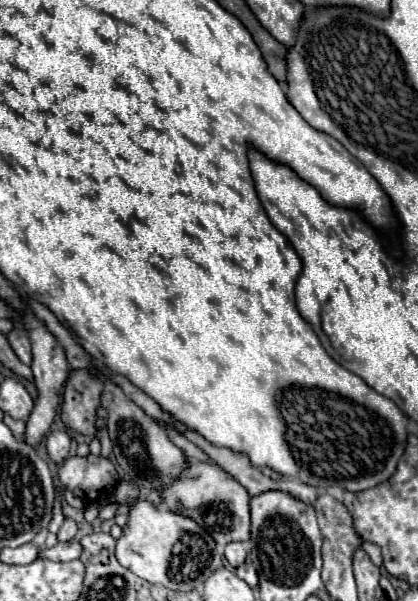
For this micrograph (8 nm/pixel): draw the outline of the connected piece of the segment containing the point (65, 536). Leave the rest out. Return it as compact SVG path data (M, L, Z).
M64 519L62 527L60 527L60 531L58 531L58 541L70 541L70 539L74 539L76 531L78 531L76 521L72 521L72 519Z

